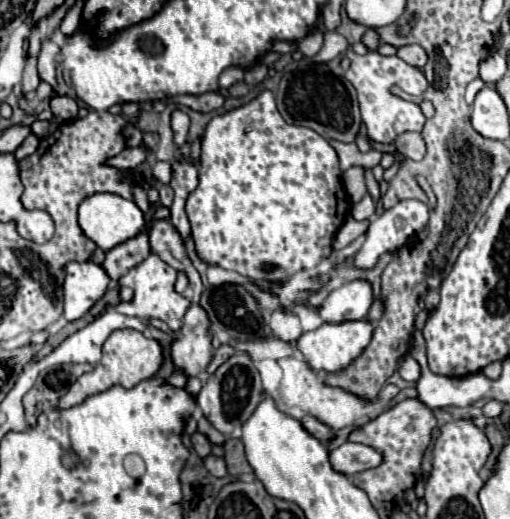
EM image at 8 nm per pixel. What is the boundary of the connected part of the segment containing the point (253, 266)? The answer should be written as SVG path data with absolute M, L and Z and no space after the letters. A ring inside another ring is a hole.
M264 90L250 104L224 116L214 116L208 122L202 138L200 184L186 198L192 238L204 262L254 280L290 278L298 270L314 268L332 252L330 244L340 224L344 224L346 212L348 194L334 148L310 128L286 124L276 108L272 92ZM264 264L276 266L276 272L262 272Z

